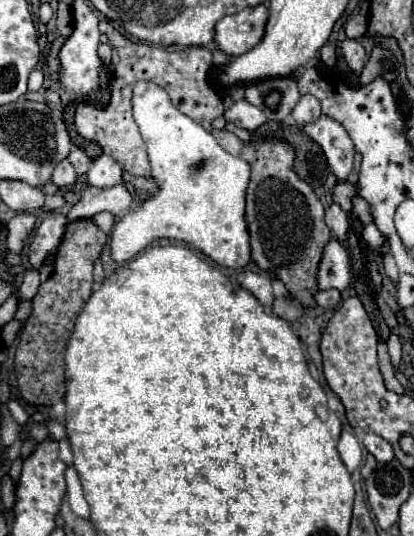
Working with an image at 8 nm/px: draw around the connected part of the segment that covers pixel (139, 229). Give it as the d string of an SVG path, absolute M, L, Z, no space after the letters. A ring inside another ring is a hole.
M138 81L134 85L132 97L132 111L134 121L140 129L140 135L148 147L148 159L152 167L152 179L158 183L158 193L152 195L148 201L142 203L140 209L134 213L126 213L120 217L112 229L110 239L110 253L116 263L124 263L136 257L148 243L156 239L174 239L192 245L194 249L202 251L206 257L216 261L222 267L242 269L250 263L250 235L244 221L244 197L250 179L250 165L230 153L226 153L212 133L208 133L202 125L180 113L166 89L156 85L154 81Z

